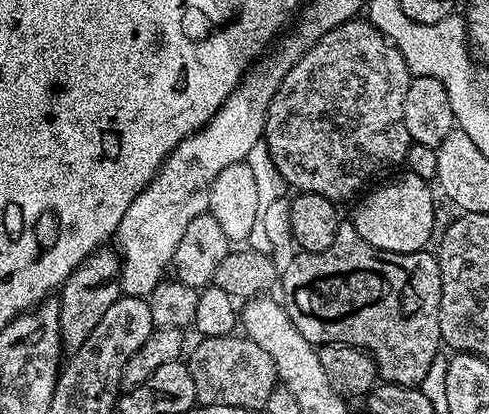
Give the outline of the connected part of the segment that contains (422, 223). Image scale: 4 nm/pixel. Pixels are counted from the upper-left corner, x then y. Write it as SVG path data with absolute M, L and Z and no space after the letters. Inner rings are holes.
M402 172L401 177L375 189L359 200L351 224L371 246L394 253L424 250L435 227L435 203L432 186L420 176Z

